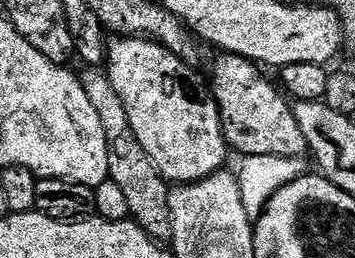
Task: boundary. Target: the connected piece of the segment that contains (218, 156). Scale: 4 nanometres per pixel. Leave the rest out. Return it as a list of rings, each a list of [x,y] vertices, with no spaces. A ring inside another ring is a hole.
[[[125,36],[109,43],[106,71],[114,90],[118,90],[118,98],[122,98],[122,106],[126,106],[126,118],[130,118],[130,130],[134,130],[134,138],[142,142],[142,150],[146,150],[165,180],[173,185],[195,184],[225,167],[224,159],[230,156],[230,149],[224,141],[220,111],[205,77],[203,80],[193,65],[185,64],[179,56],[155,40]]]

